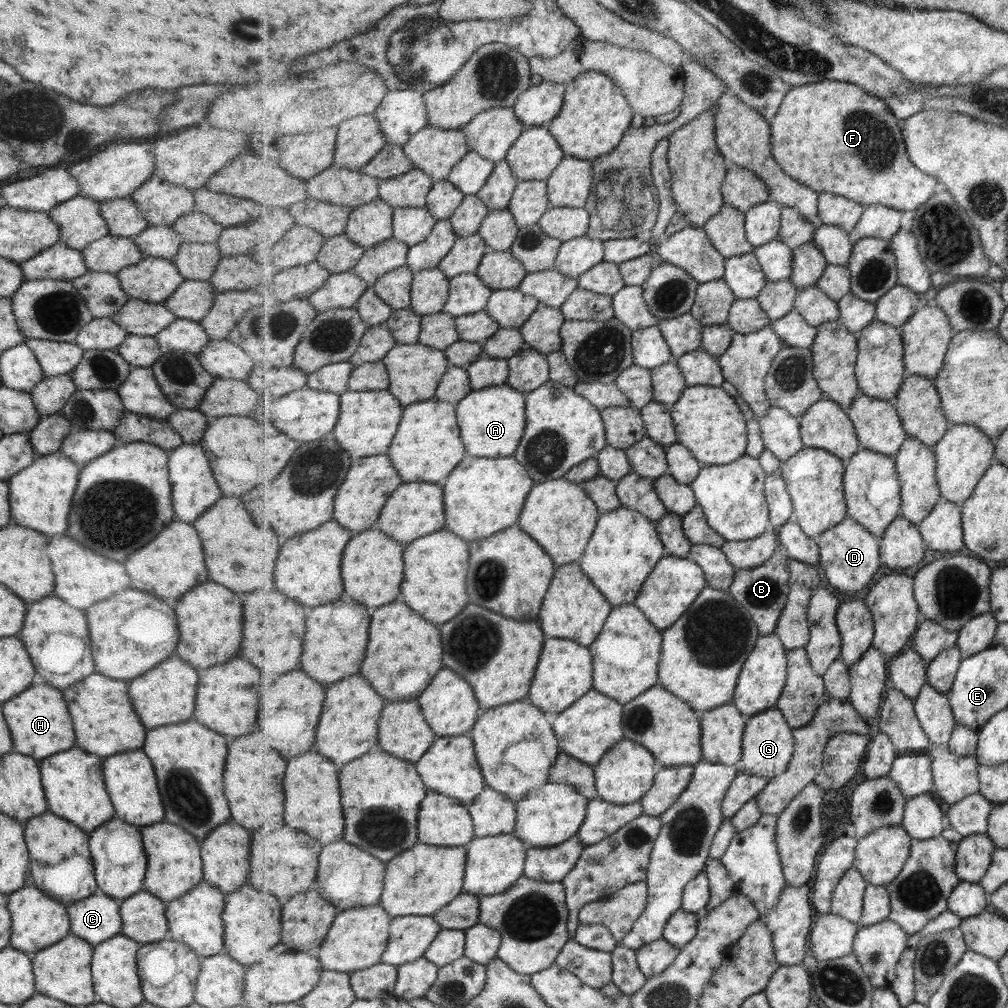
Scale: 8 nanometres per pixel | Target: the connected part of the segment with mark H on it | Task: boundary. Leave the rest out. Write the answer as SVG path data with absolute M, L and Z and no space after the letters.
M33 686L23 690L23 694L7 700L3 704L3 718L11 732L13 750L19 754L42 759L73 746L73 730L65 702L61 692L51 686Z

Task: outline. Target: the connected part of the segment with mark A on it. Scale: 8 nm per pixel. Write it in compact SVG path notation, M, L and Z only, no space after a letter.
M507 384L471 391L457 403L458 421L468 454L475 457L511 457L525 434L526 395Z

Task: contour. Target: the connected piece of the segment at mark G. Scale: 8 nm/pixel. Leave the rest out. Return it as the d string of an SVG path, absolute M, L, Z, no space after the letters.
M777 708L748 716L742 742L742 760L747 772L762 777L778 777L786 772L795 752L794 727L787 722L786 715Z

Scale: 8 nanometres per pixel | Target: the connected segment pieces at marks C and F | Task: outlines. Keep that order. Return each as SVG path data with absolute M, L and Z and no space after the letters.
M100 892L66 906L69 932L92 947L120 932L119 901Z
M829 80L794 87L786 94L779 113L770 124L772 153L779 166L791 178L819 194L837 194L864 206L877 204L895 207L895 210L916 211L941 188L935 177L923 172L910 159L903 140L902 121L886 101L854 83Z

